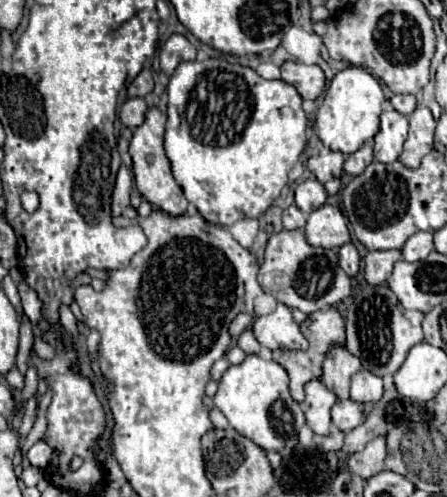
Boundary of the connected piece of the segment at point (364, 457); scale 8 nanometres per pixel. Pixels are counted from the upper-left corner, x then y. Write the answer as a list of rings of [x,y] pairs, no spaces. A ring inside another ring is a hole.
[[[377,436],[365,446],[365,450],[349,456],[349,470],[359,474],[363,480],[369,480],[371,476],[383,470],[385,456],[387,456],[385,436]]]

